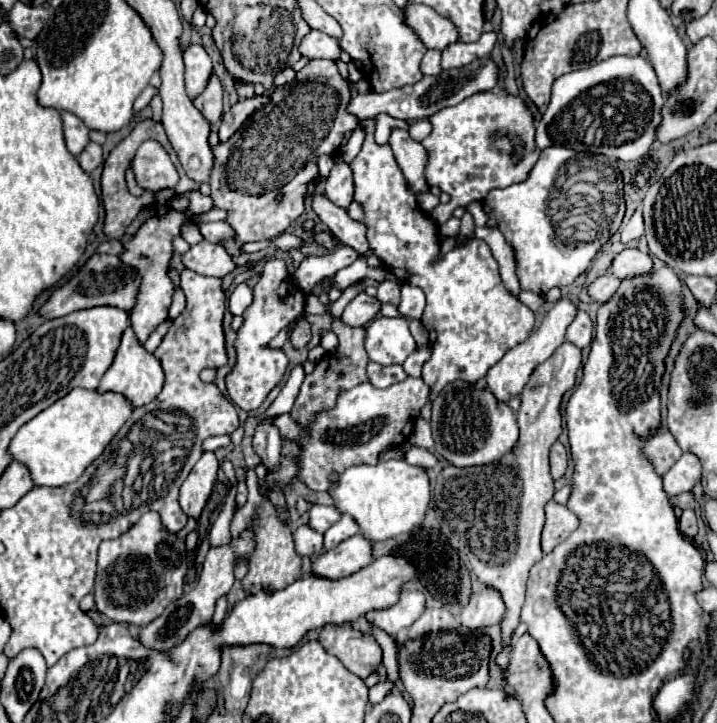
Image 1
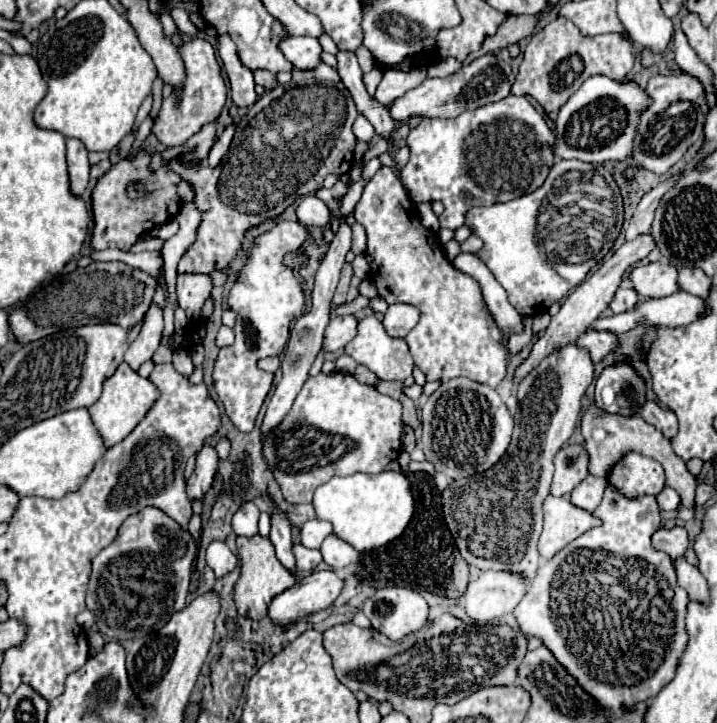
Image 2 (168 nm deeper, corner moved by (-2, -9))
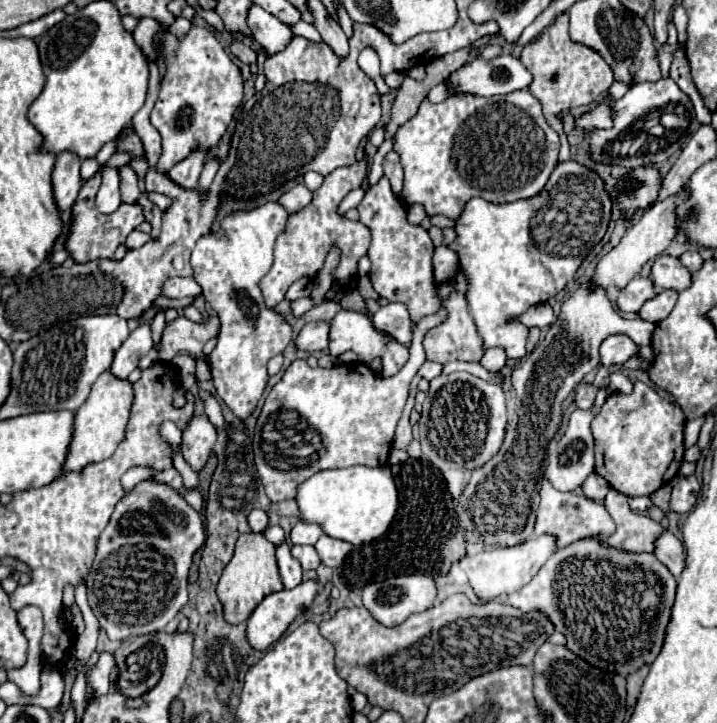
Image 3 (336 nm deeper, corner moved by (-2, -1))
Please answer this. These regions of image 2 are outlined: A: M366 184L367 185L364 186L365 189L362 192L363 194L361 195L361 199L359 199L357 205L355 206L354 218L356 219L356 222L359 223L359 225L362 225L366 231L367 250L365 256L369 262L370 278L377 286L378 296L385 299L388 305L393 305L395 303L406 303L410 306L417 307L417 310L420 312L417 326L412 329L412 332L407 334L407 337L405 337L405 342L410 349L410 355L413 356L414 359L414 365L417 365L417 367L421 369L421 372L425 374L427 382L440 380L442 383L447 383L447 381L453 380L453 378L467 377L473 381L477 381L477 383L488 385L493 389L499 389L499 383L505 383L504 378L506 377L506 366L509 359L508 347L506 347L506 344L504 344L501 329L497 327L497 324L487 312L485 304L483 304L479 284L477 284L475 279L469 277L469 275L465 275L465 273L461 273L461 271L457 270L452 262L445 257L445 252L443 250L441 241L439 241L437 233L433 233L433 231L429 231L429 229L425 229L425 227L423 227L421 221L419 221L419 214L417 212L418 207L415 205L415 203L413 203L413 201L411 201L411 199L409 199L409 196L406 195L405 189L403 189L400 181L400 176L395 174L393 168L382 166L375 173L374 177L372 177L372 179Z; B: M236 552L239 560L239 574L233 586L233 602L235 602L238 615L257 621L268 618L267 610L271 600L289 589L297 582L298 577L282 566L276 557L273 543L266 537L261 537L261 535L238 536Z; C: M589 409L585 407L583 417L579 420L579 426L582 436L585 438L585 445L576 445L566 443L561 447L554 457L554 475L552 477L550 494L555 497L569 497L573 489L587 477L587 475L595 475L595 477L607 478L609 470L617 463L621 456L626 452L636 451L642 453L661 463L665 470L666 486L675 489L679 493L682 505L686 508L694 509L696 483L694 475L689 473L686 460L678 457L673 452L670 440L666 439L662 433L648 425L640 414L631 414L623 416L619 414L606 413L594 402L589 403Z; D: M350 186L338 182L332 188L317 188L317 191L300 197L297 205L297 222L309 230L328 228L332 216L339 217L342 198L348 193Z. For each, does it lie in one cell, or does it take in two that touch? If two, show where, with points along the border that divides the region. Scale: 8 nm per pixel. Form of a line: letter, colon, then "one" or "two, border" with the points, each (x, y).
A: one
B: one
C: two, border (585, 445), (588, 453), (587, 470), (589, 473)
D: two, border (313, 193), (322, 200), (332, 215)

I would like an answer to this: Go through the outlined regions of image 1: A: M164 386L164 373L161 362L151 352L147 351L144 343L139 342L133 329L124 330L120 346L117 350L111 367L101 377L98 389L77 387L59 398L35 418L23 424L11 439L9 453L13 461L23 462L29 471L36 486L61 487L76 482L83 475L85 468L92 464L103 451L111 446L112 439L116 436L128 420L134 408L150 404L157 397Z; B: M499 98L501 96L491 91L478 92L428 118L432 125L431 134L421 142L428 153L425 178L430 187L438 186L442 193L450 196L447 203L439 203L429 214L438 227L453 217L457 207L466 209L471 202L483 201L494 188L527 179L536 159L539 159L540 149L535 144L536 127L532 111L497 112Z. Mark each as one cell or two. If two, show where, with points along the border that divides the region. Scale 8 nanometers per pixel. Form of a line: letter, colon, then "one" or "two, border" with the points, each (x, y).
A: two, border (98, 390), (118, 391), (134, 407)
B: one

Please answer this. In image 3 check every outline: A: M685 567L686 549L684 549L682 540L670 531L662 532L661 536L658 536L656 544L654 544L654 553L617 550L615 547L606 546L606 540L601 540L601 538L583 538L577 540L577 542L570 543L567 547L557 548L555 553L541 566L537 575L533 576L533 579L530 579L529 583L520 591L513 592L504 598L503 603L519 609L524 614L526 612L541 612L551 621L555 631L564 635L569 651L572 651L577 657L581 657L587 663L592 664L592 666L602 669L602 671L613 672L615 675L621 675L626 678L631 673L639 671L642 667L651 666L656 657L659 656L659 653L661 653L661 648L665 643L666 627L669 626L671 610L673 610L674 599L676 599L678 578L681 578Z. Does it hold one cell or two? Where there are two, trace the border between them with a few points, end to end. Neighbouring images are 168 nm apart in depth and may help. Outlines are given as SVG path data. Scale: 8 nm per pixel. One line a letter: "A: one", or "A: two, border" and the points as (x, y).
A: two, border (654, 553), (656, 558), (677, 578)

